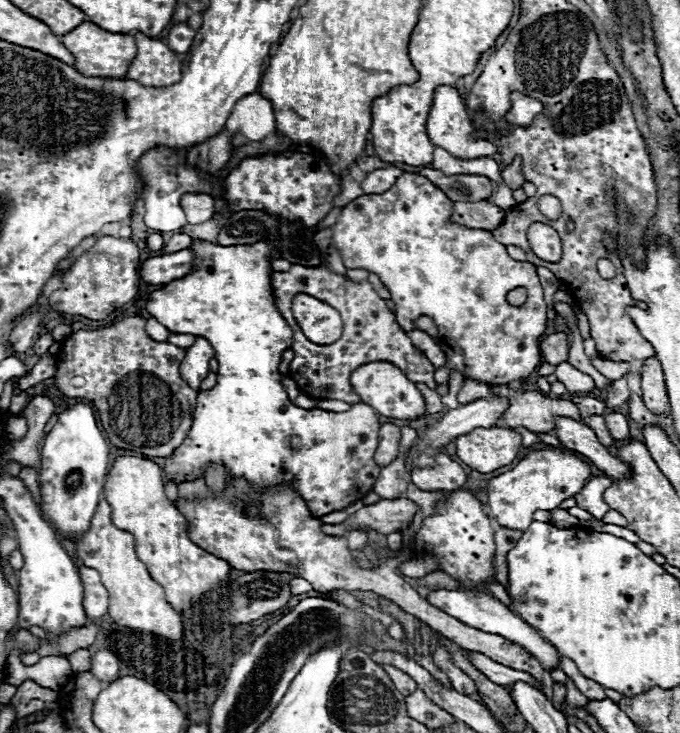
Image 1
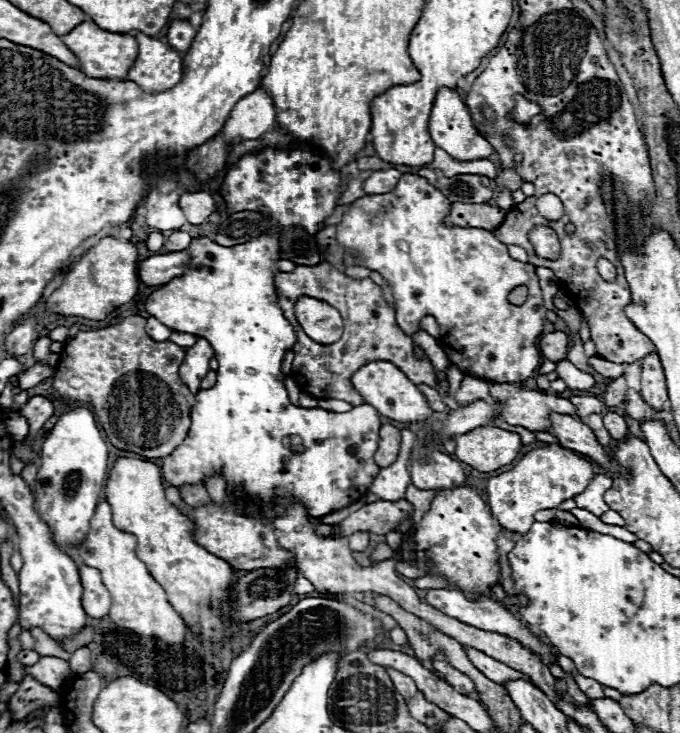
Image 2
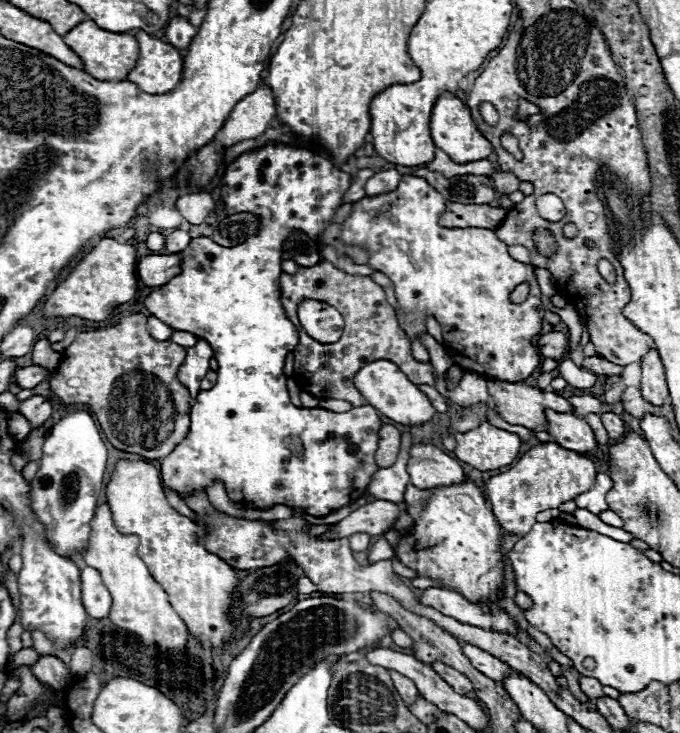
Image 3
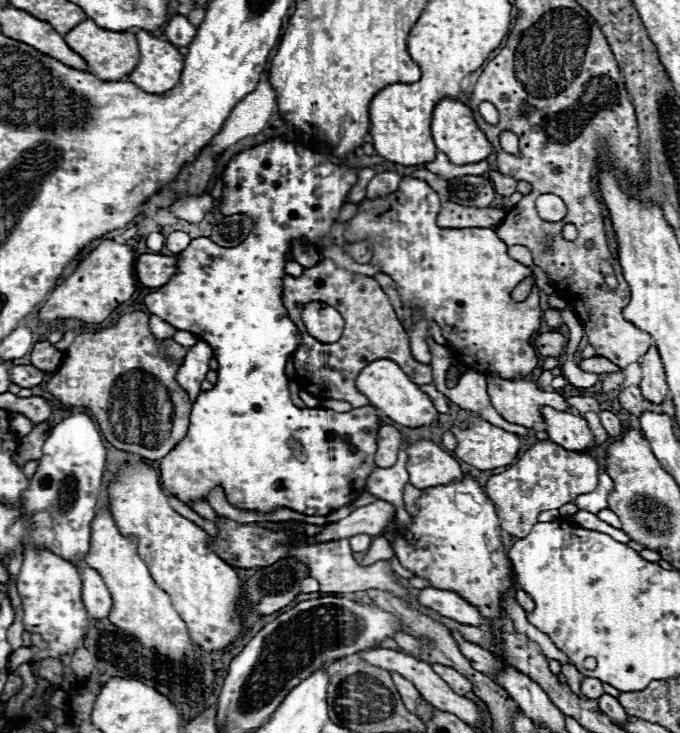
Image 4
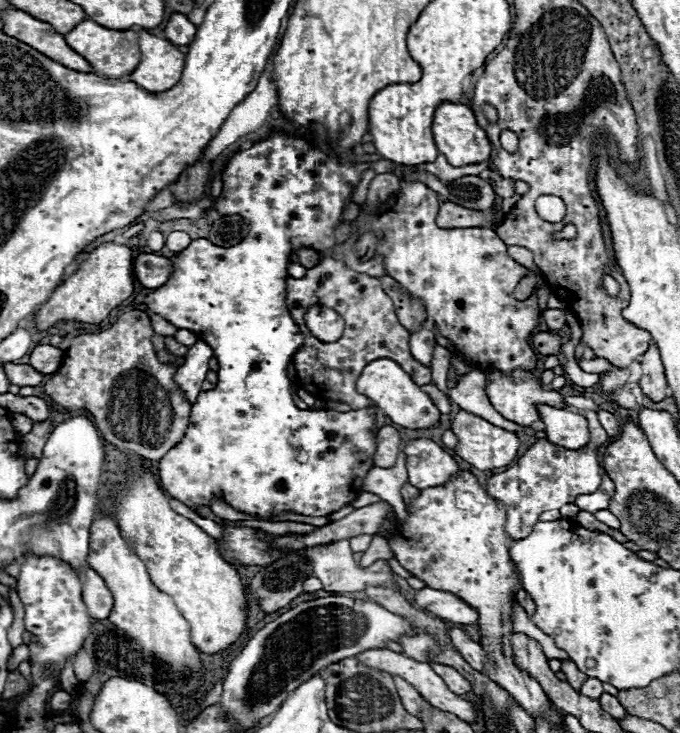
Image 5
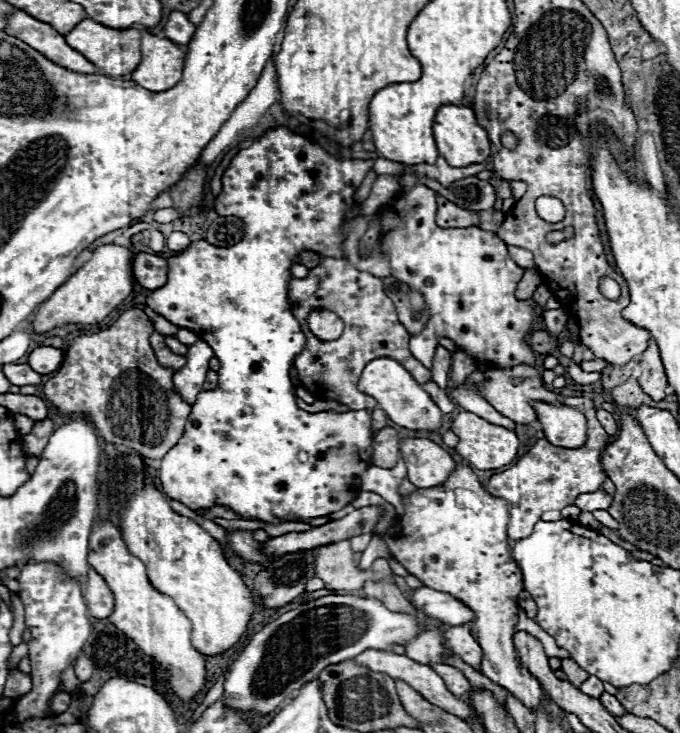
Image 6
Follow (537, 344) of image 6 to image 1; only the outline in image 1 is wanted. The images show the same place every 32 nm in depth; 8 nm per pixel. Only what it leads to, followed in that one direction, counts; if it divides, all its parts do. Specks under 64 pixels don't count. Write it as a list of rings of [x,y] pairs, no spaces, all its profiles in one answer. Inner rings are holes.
[[[554,332],[544,336],[540,342],[540,352],[546,362],[558,366],[560,362],[568,360],[568,336],[564,332]]]

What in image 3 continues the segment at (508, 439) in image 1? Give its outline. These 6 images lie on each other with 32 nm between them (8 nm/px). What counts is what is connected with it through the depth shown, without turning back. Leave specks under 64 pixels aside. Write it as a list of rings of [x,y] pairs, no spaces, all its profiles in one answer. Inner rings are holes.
[[[480,422],[476,428],[468,430],[468,432],[454,432],[456,436],[456,458],[486,472],[486,470],[496,470],[496,468],[502,468],[506,464],[510,464],[516,456],[518,456],[518,450],[520,450],[520,436],[518,434],[512,434],[512,432],[506,432],[506,430],[500,430],[488,422]]]

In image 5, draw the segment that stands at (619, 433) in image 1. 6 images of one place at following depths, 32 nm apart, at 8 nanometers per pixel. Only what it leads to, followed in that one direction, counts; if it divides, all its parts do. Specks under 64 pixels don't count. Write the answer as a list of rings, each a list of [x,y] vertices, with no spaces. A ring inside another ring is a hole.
[[[598,410],[598,420],[604,426],[604,430],[608,432],[608,436],[616,436],[620,432],[620,424],[618,424],[614,414],[610,414],[606,410]]]

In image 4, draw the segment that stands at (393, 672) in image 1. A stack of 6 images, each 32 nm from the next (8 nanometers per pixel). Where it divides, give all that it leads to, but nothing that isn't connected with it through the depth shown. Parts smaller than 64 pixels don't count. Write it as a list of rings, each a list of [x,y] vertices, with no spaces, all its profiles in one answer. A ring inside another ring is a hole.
[[[392,674],[392,680],[394,680],[394,684],[396,684],[396,688],[398,688],[400,696],[402,696],[404,706],[408,708],[408,712],[414,714],[416,708],[418,708],[418,704],[422,704],[422,696],[414,688],[414,684],[410,684],[408,680],[404,680],[400,674]]]

